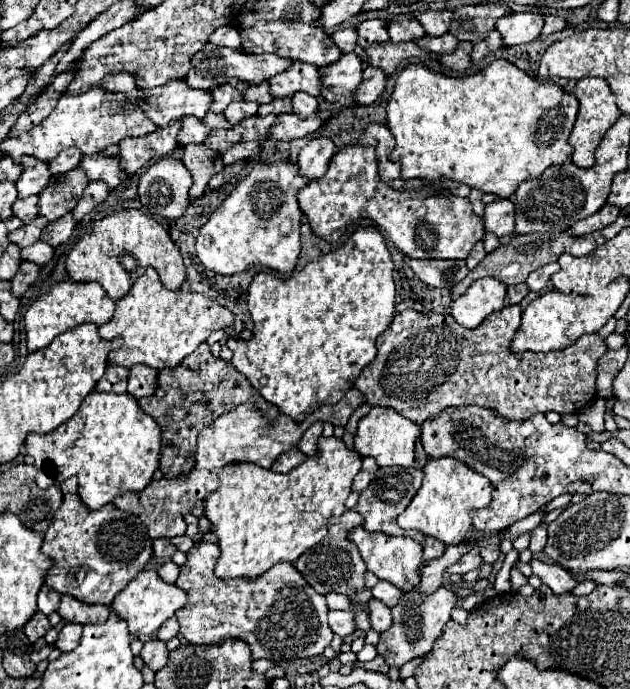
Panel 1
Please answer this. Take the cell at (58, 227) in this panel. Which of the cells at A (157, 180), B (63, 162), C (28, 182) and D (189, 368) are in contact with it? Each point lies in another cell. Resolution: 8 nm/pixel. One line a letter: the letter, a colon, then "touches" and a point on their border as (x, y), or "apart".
A: apart
B: apart
C: apart
D: apart

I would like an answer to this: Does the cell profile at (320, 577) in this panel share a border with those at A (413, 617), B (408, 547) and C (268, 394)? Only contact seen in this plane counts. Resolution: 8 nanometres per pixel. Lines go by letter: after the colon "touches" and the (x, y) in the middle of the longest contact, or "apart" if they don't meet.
A: apart
B: touches (358, 551)
C: apart

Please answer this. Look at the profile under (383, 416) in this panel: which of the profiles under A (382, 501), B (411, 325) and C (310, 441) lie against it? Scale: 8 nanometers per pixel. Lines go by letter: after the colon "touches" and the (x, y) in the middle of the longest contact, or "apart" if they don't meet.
A: touches (396, 466)
B: touches (398, 414)
C: apart

